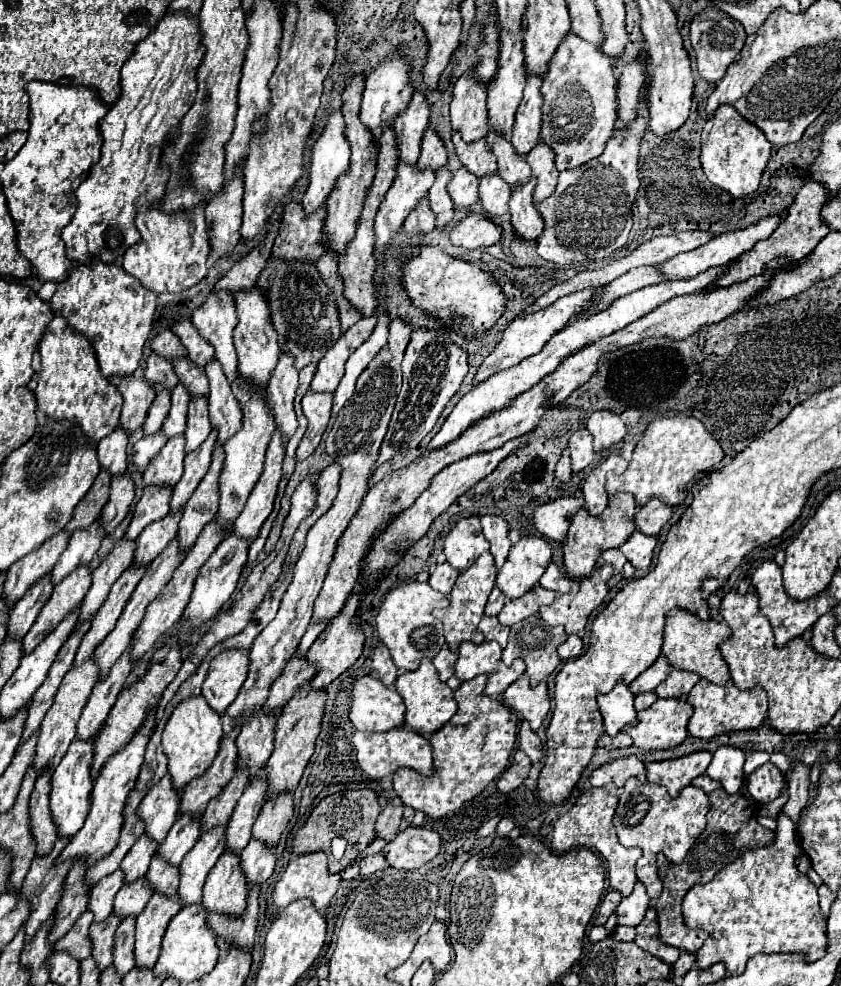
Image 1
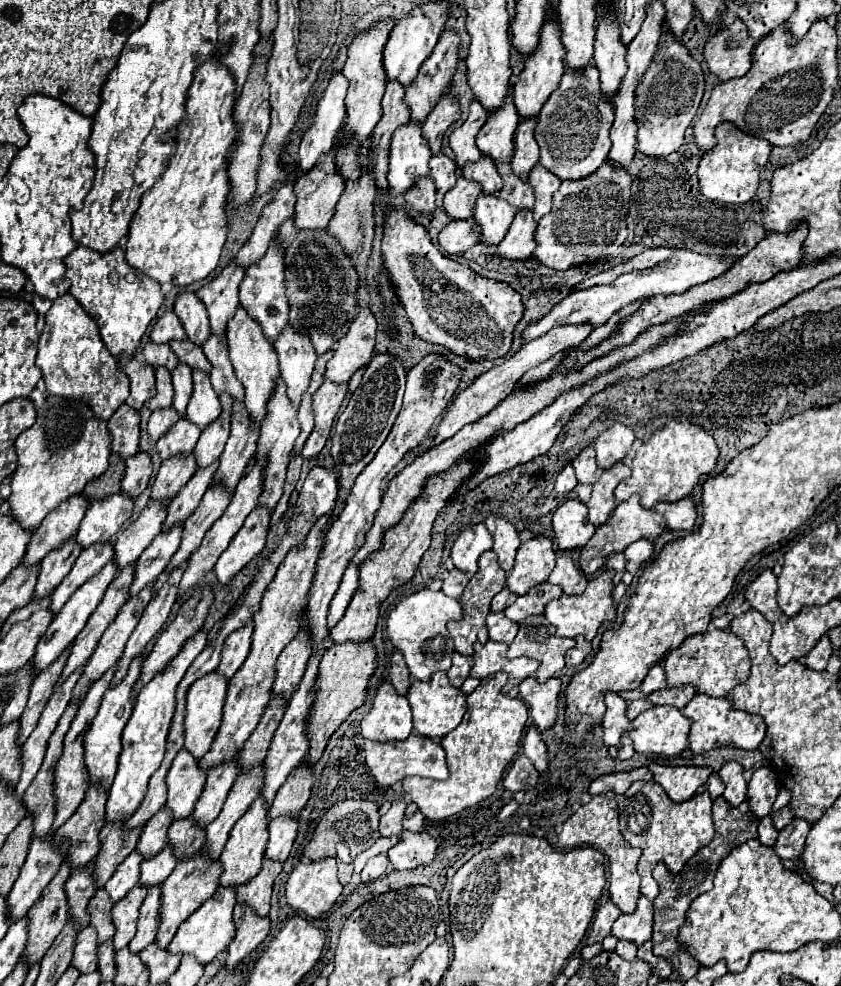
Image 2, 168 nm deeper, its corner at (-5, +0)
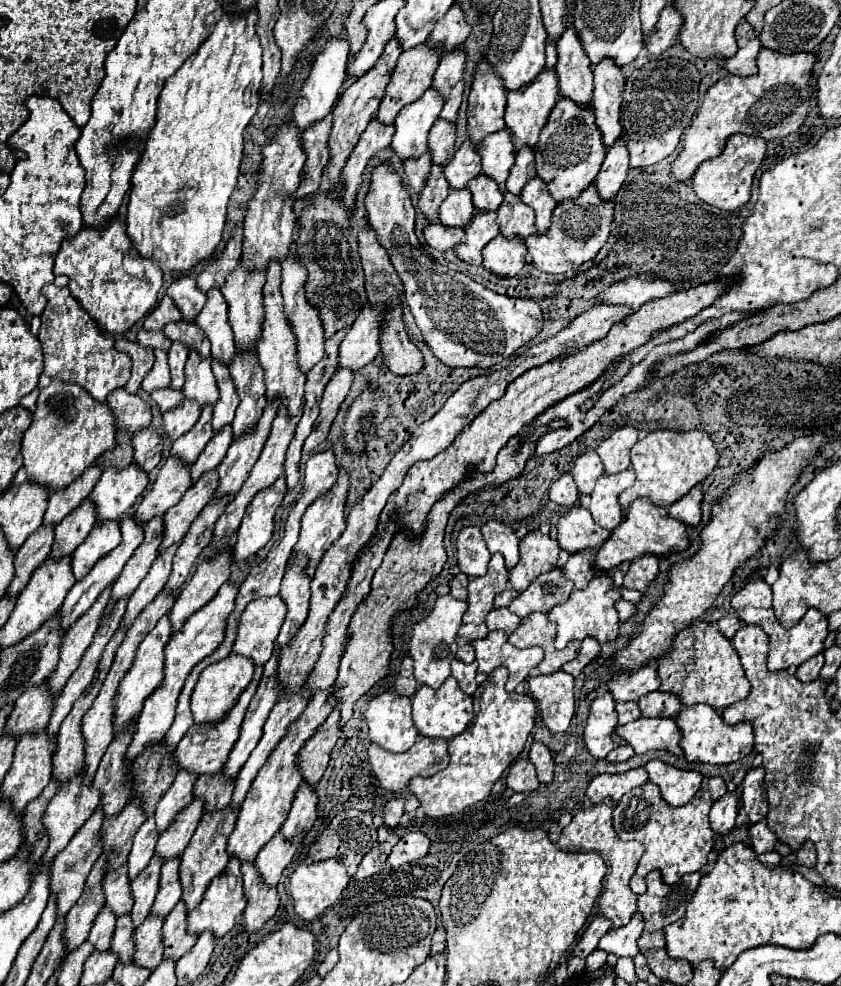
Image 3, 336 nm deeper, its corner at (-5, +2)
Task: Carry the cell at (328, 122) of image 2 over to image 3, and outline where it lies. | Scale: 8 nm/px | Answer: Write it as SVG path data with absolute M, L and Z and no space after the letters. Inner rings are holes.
M330 37L326 47L314 57L312 61L312 69L308 79L304 81L296 105L294 105L294 121L298 123L298 127L304 131L308 129L312 123L320 121L322 117L326 117L332 109L332 105L338 99L338 91L346 79L346 61L348 61L348 41L346 39L338 39L338 37Z

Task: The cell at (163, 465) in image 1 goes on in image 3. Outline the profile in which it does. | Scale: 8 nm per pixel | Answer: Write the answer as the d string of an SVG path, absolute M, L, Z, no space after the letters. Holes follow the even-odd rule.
M184 399L182 405L164 413L164 429L170 435L170 439L176 441L186 431L190 431L190 427L194 427L198 417L200 417L200 403Z

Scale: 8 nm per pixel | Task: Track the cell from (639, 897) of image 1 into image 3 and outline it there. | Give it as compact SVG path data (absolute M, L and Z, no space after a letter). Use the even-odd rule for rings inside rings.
M632 915L630 923L622 929L610 929L602 939L598 949L614 953L616 957L636 957L638 955L638 937L642 935L642 917Z

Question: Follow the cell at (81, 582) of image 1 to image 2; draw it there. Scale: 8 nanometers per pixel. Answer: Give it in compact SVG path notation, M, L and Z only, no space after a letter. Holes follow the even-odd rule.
M104 543L102 547L88 547L86 551L80 553L80 557L76 559L72 571L66 575L66 579L54 589L52 593L52 603L50 603L50 611L56 615L66 601L72 597L72 593L82 587L88 579L92 579L94 575L98 575L102 571L102 567L114 557L114 549L110 543Z

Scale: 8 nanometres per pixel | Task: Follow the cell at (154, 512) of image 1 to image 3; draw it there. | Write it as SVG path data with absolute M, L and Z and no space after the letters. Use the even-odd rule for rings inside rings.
M204 405L198 423L188 433L184 433L178 441L174 441L172 455L180 457L188 465L192 465L212 437L214 437L214 429L212 429L212 405Z

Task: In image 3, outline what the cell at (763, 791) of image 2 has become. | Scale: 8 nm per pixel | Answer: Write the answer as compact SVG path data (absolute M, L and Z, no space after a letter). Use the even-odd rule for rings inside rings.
M756 767L750 769L742 781L742 793L740 793L742 809L746 811L750 823L758 823L766 819L768 813L768 799L764 789L764 769Z

